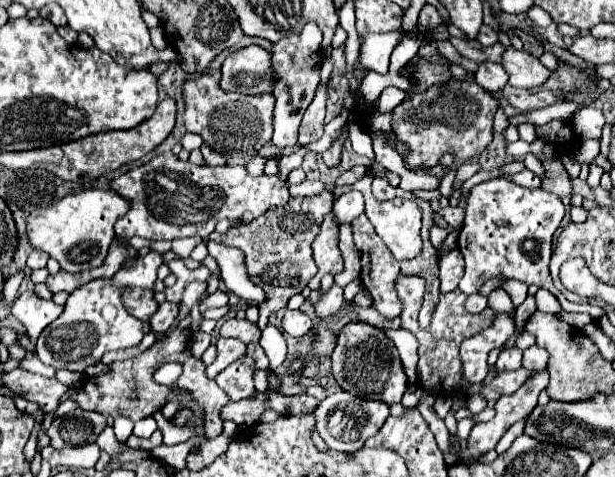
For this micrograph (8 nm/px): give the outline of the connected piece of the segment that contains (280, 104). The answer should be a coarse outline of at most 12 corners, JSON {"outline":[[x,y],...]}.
{"outline":[[322,32],[272,44],[272,142],[290,152],[320,84]]}

